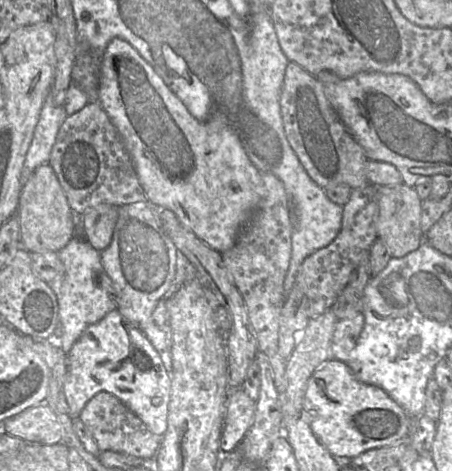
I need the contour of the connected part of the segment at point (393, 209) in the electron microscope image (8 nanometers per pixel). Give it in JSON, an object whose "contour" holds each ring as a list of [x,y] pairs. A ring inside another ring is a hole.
{"contour":[[[403,183],[396,186],[377,186],[378,219],[377,240],[385,245],[391,258],[401,258],[418,249],[424,242],[421,229],[421,204],[414,187]]]}

